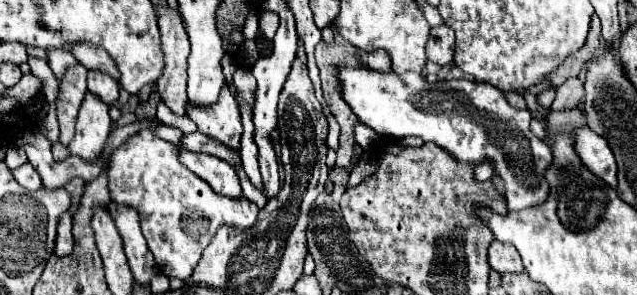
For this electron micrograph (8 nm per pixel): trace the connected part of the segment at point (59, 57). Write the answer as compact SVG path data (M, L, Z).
M46 51L46 53L48 53L48 65L50 65L50 69L54 71L58 83L62 83L64 75L66 75L66 69L72 67L72 65L76 65L78 61L68 51Z

